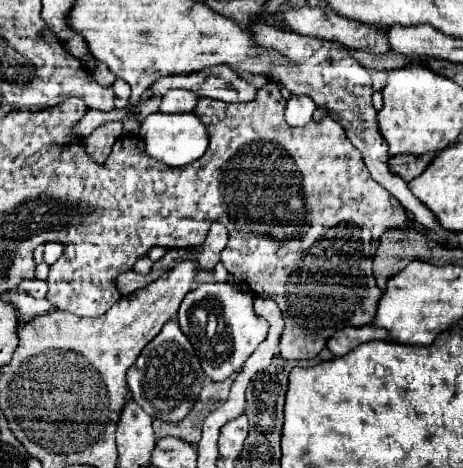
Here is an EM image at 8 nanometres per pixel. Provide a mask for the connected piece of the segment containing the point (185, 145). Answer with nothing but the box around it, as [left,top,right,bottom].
[141,113,209,167]

